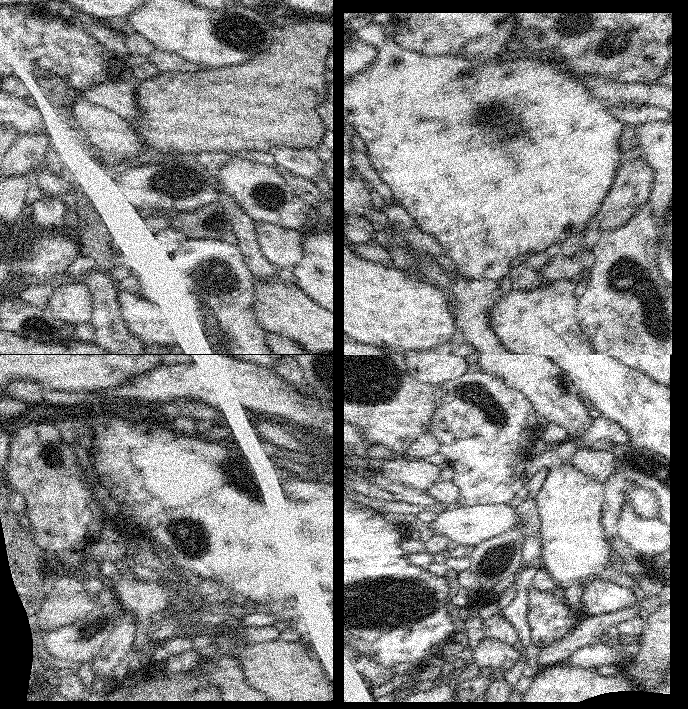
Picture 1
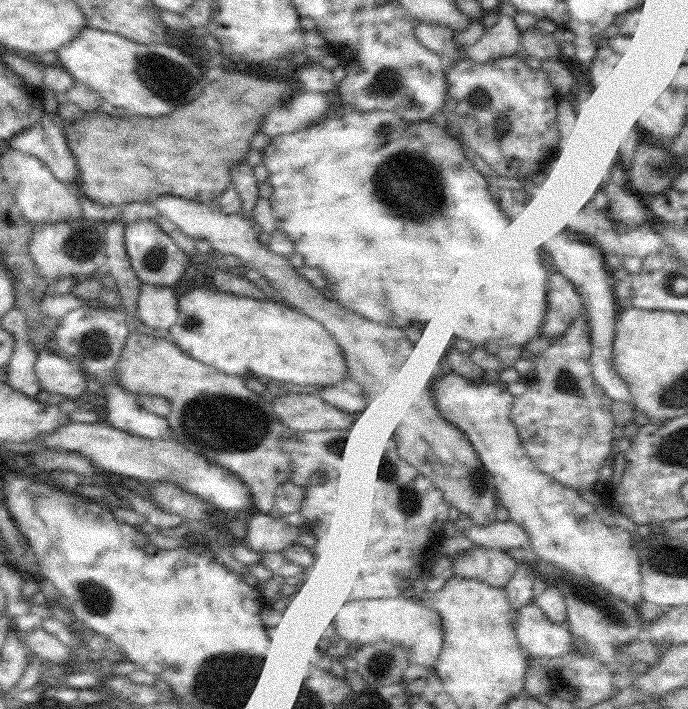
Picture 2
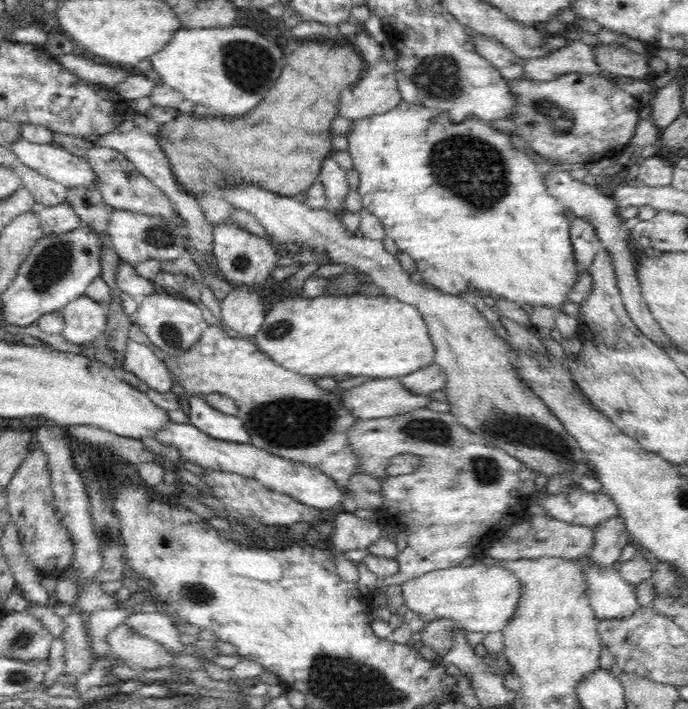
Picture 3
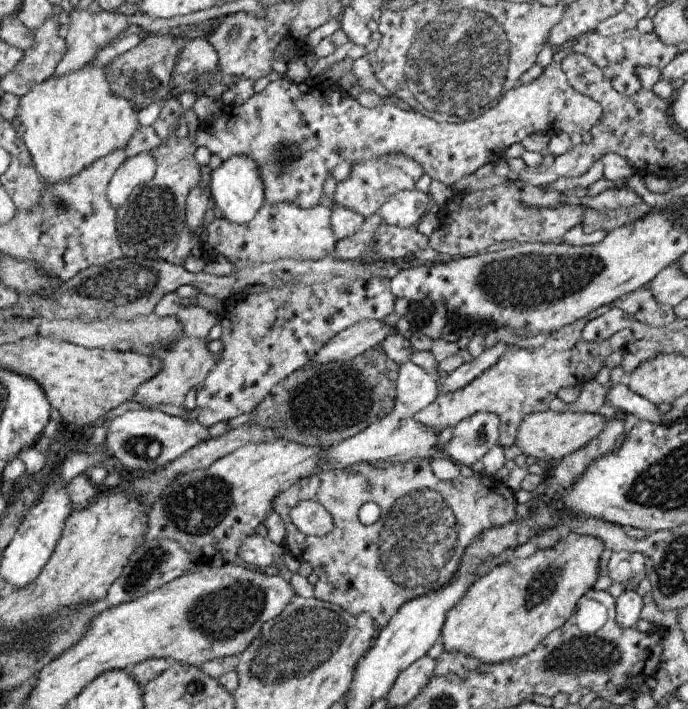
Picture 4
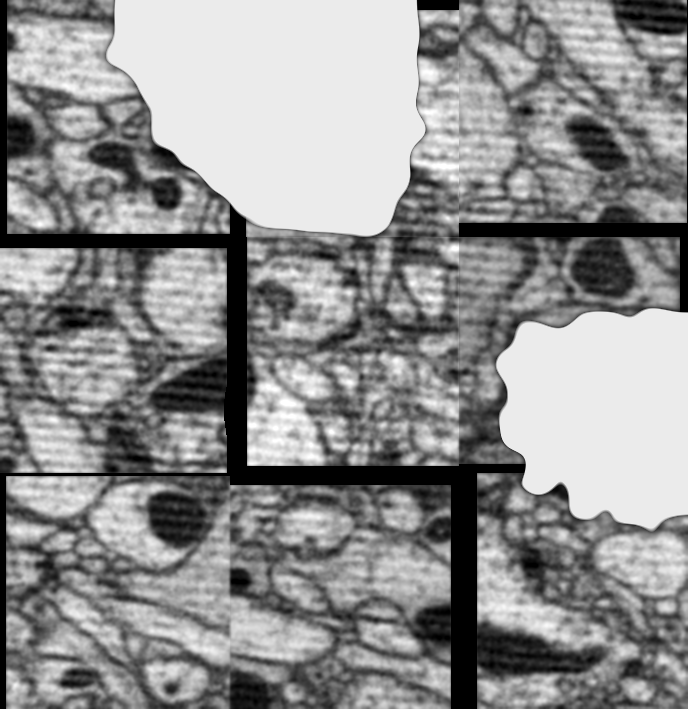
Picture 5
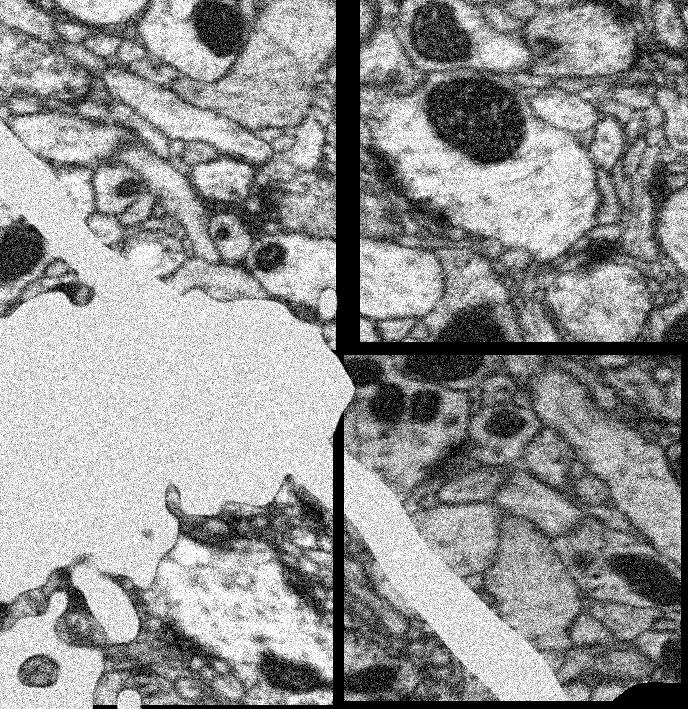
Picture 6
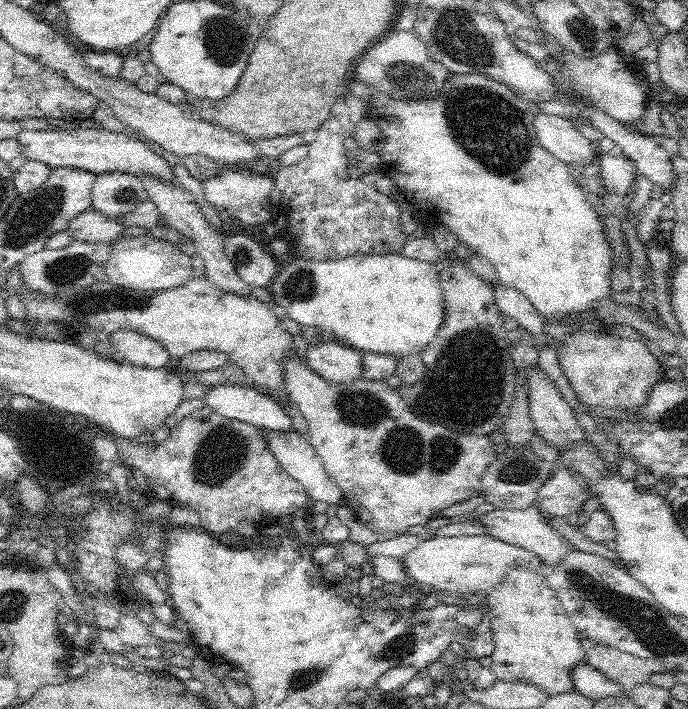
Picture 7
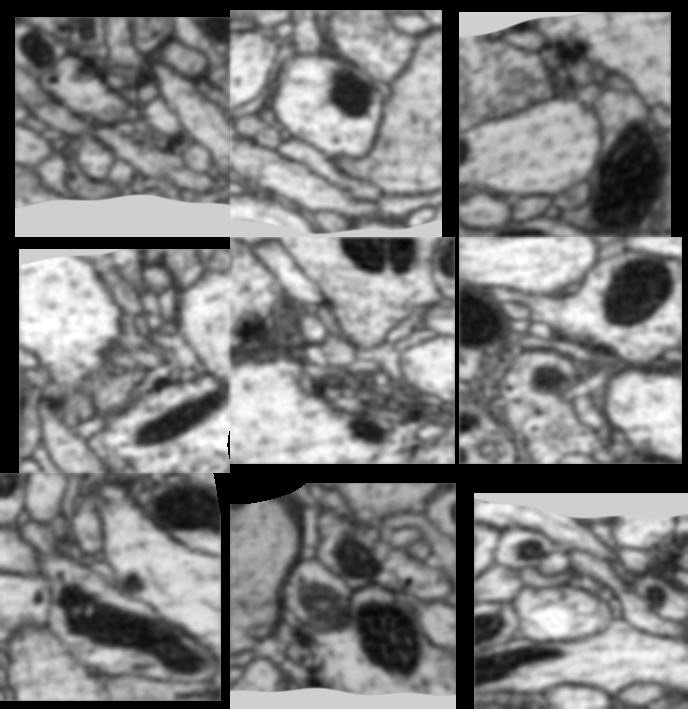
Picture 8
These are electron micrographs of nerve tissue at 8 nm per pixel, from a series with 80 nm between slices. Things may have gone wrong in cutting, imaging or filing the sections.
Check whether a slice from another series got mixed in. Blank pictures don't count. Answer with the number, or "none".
4

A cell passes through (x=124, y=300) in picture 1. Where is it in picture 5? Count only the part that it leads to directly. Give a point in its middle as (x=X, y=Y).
(x=302, y=592)

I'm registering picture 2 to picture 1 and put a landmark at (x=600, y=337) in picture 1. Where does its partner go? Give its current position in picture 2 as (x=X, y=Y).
(x=534, y=434)

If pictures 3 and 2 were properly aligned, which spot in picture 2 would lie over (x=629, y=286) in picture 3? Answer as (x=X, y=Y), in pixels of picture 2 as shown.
(x=605, y=342)

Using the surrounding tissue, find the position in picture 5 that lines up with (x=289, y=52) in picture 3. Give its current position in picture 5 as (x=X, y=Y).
(x=218, y=502)

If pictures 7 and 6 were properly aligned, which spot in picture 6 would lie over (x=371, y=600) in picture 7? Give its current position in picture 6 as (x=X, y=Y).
(x=350, y=617)

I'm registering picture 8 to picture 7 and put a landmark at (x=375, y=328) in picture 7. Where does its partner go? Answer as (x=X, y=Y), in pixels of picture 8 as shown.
(x=528, y=172)

